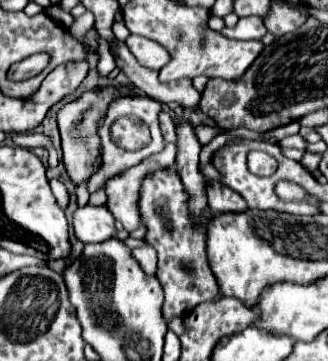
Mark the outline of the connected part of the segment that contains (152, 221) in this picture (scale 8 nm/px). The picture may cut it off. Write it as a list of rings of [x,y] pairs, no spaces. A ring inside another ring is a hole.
[[[174,166],[160,168],[142,180],[138,210],[140,210],[142,224],[148,230],[144,240],[158,252],[156,278],[164,290],[162,312],[166,322],[170,322],[176,316],[182,318],[190,314],[200,302],[208,302],[218,296],[218,284],[214,274],[210,272],[208,258],[206,258],[206,224],[210,222],[212,212],[210,208],[206,208],[200,220],[194,222],[188,210],[188,202],[190,202],[190,196],[186,194],[184,184],[178,178],[178,172]],[[184,264],[192,264],[194,268],[192,274],[182,270]]]

